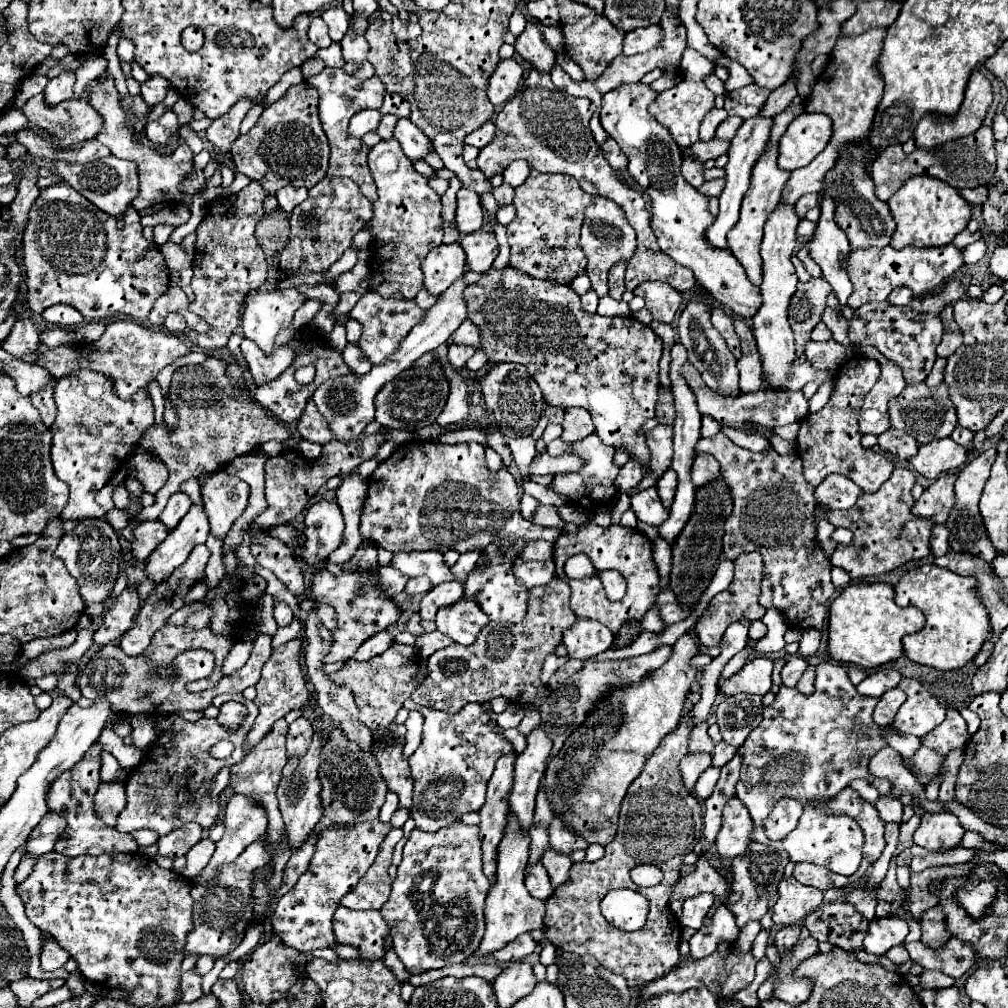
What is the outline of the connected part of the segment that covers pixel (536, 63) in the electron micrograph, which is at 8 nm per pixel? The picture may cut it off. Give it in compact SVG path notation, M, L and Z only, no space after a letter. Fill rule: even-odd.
M534 22L526 24L526 30L516 40L514 48L526 62L532 64L532 68L536 68L544 74L548 74L552 70L552 66L556 64L556 52L544 44L542 34Z

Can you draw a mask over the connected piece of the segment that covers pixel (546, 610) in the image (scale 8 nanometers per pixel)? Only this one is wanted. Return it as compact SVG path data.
M552 578L546 586L530 588L526 616L528 622L514 626L508 622L488 622L474 644L450 644L432 654L426 664L428 674L414 690L412 700L424 708L456 714L468 702L484 704L498 696L520 706L530 704L538 696L548 696L548 688L540 680L544 658L554 654L564 630L576 622L576 614L570 608L570 586L560 578Z

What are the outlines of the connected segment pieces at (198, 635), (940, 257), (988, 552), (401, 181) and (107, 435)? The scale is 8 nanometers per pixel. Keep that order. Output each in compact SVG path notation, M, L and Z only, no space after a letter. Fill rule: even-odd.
M166 624L164 628L160 628L160 630L154 634L154 638L152 638L148 650L144 650L144 656L146 656L150 662L154 662L156 674L162 676L162 678L166 678L166 672L176 672L176 670L172 668L172 660L174 660L180 652L194 650L194 648L196 648L196 650L198 650L198 648L204 648L204 650L212 652L212 654L214 654L214 662L216 662L212 674L210 674L208 678L202 678L202 680L196 680L196 682L188 682L188 686L186 686L186 688L192 690L192 692L208 690L208 688L214 688L216 682L222 678L222 672L220 672L222 662L224 662L224 658L228 656L228 652L230 652L230 648L232 648L232 644L234 644L234 640L236 640L236 636L238 636L240 630L242 630L242 628L232 626L232 634L234 634L234 636L216 636L210 628L204 628L204 630L188 630L186 626L168 626L168 624Z
M948 244L944 248L914 248L906 246L902 250L894 250L890 246L878 250L878 248L868 248L868 250L850 250L846 260L842 262L842 268L848 272L854 292L848 298L848 306L856 310L858 306L866 302L880 302L886 300L886 296L906 284L912 292L920 294L922 290L928 292L942 284L948 276L952 276L960 266L964 266L962 250Z
M990 448L986 452L982 452L978 458L972 458L960 472L958 472L958 478L956 478L956 484L954 484L954 492L956 492L956 502L954 502L954 508L950 510L950 516L946 520L946 528L950 532L950 550L952 552L968 552L972 556L978 556L982 560L986 560L988 564L996 558L996 550L992 546L992 542L988 542L988 536L986 536L986 530L984 530L984 522L980 518L980 510L978 510L978 500L980 500L980 494L984 490L984 484L990 476L990 466L996 458L996 450Z
M394 138L382 140L370 148L368 164L378 186L378 200L372 204L372 218L364 226L372 234L368 284L370 290L378 292L382 298L390 298L394 292L400 292L404 298L412 300L422 288L422 260L434 246L442 244L440 196L430 188L428 178L414 170L412 162L408 162L406 154Z
M76 370L76 374L64 376L56 382L54 400L58 406L58 414L54 424L50 426L50 432L54 436L52 440L52 464L56 476L68 484L70 498L64 510L60 512L62 520L84 520L84 518L102 518L106 512L94 502L96 494L106 486L106 482L116 474L116 470L128 460L128 454L132 448L140 442L146 428L154 422L154 406L150 400L150 394L146 390L140 390L132 402L118 398L114 392L112 378L94 372L94 370Z

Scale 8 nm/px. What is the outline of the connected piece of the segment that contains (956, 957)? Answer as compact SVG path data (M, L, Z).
M952 938L952 942L938 950L930 950L922 942L910 942L906 944L906 950L910 952L912 962L920 964L922 968L940 970L954 978L964 976L978 962L976 950L958 938Z

